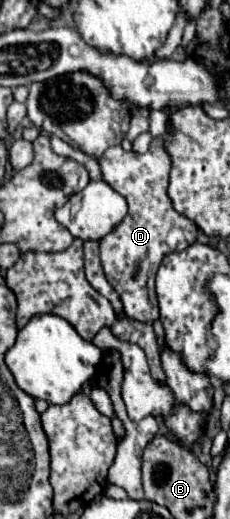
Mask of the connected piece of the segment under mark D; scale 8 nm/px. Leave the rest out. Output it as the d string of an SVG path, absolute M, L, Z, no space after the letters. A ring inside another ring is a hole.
M118 145L110 147L100 159L100 167L106 183L124 195L130 207L124 221L100 241L104 275L120 295L126 317L134 321L154 323L158 319L158 301L154 291L156 271L168 253L184 251L196 241L198 227L194 221L174 211L172 201L166 193L170 155L164 145L152 145L146 153L126 153Z

